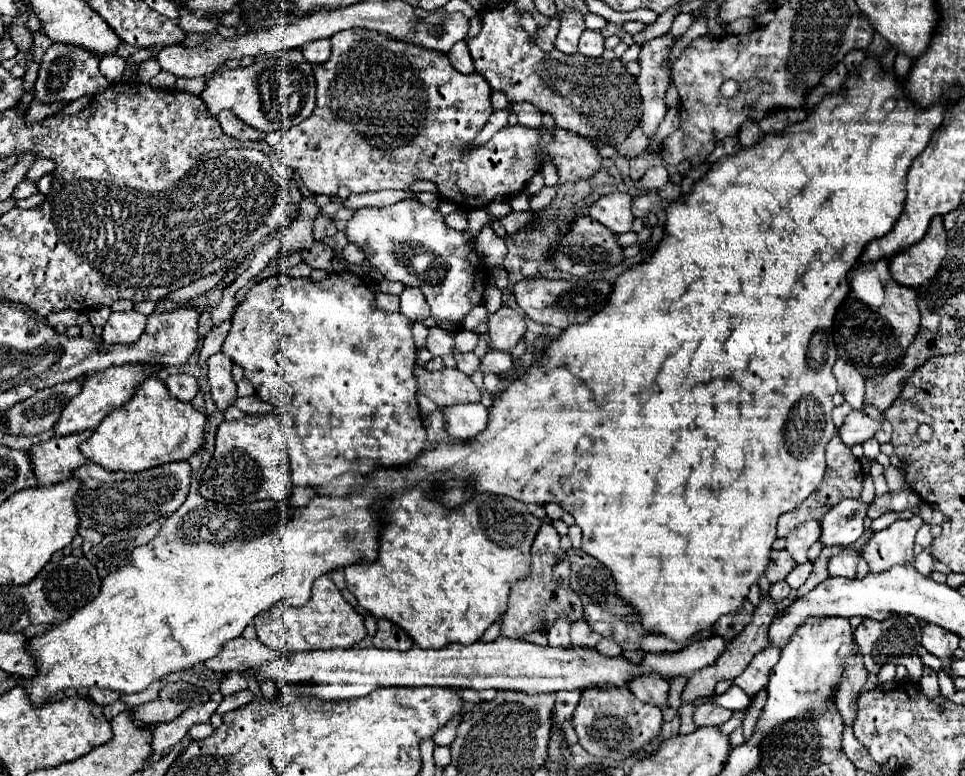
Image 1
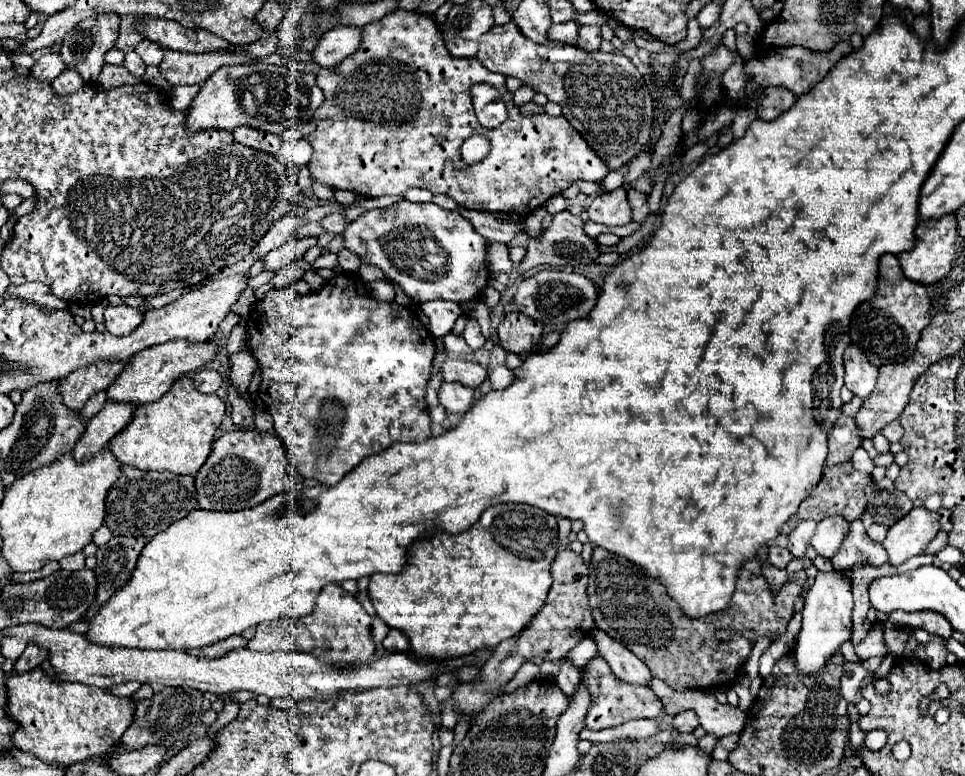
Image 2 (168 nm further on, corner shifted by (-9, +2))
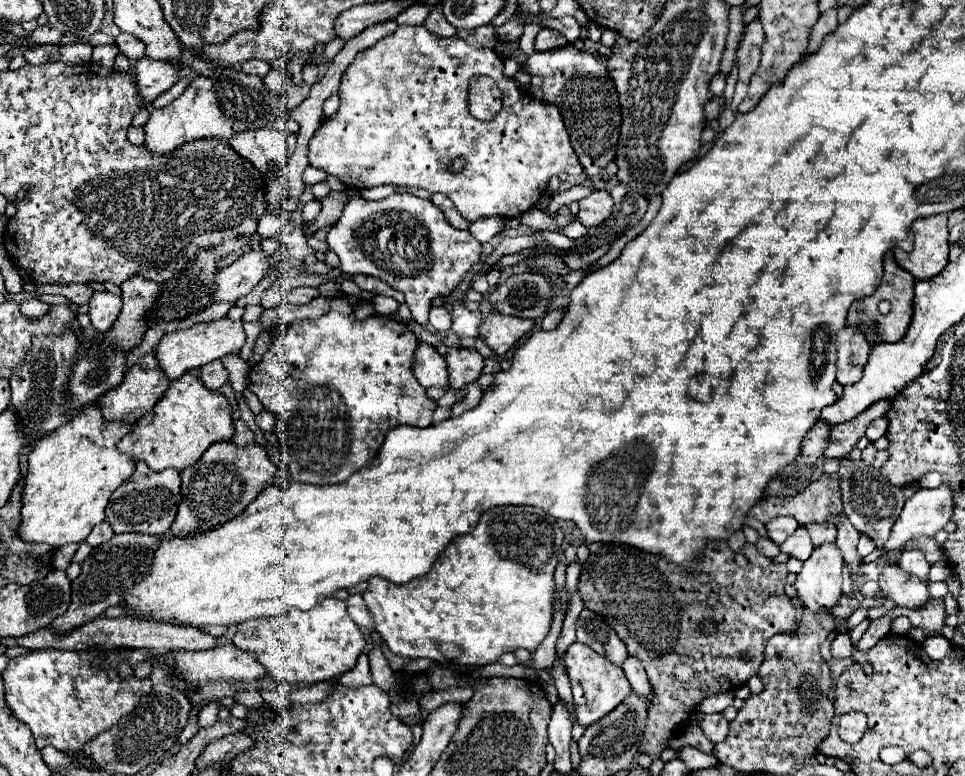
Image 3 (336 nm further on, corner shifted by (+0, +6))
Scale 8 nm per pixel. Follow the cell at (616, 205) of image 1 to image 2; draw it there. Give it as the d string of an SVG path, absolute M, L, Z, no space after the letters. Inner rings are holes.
M616 188L612 192L596 196L588 208L588 218L608 226L624 226L632 222L632 208L628 204L626 190Z

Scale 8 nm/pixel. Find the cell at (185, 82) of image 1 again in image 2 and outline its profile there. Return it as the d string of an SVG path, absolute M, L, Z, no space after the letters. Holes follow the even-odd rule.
M192 84L192 86L172 86L172 104L174 104L174 110L184 110L184 106L188 106L192 102L192 98L196 98L196 92L198 92L198 84Z

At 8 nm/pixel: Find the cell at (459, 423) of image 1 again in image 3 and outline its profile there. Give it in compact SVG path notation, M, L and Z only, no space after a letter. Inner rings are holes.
M419 342L419 348L415 348L413 372L423 388L431 386L447 388L447 364L443 356L439 356L439 352L435 352L435 348L429 344Z

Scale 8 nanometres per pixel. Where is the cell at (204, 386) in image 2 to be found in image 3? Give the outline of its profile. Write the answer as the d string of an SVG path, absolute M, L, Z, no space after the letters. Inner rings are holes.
M215 360L215 362L205 364L205 366L201 368L201 380L203 380L203 384L205 384L207 388L219 390L223 384L227 384L229 372L227 372L227 368L223 366L221 360Z

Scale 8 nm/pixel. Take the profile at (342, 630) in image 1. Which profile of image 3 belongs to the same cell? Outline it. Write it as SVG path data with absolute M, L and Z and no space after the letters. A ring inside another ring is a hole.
M327 598L307 612L291 608L291 612L285 612L283 616L247 620L237 626L233 642L241 650L255 654L255 660L265 668L265 676L271 676L281 684L335 680L339 674L355 668L357 658L367 644L365 634L349 618L347 604L335 598Z

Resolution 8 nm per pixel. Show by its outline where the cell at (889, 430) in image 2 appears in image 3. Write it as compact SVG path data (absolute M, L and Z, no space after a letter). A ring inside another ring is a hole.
M885 418L873 420L873 422L869 424L867 432L865 432L865 436L867 436L871 442L877 440L877 438L881 438L881 436L885 436L885 434L887 434L887 420L885 420Z

